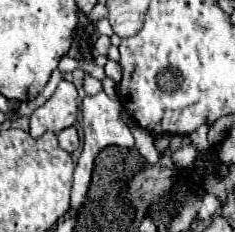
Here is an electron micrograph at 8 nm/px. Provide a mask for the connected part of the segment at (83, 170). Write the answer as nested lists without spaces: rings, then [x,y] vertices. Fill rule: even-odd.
[[[97,93],[97,95],[85,95],[83,97],[83,135],[85,135],[85,145],[83,145],[83,153],[77,161],[77,167],[75,167],[75,181],[73,181],[73,191],[71,191],[71,207],[77,209],[83,205],[85,201],[85,193],[87,193],[87,187],[89,187],[89,181],[91,181],[91,169],[93,169],[93,161],[97,157],[97,153],[103,149],[103,147],[109,147],[109,145],[117,145],[117,147],[129,147],[129,149],[135,149],[135,141],[133,141],[133,135],[129,131],[129,127],[123,123],[121,119],[121,111],[123,111],[123,105],[119,99],[111,99],[107,93]]]

